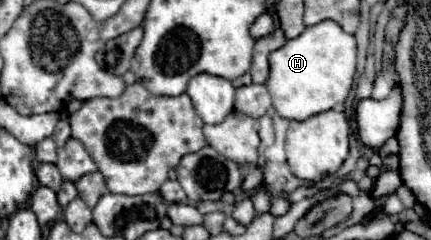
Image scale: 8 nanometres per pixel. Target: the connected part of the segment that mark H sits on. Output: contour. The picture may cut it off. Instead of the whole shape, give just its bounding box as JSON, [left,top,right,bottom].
[265,21,357,121]

